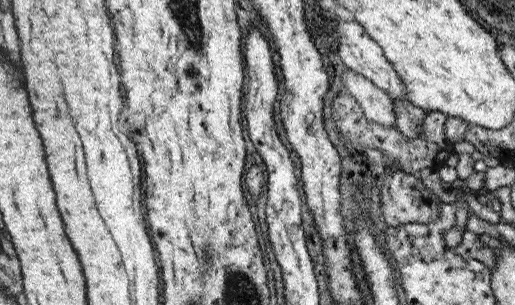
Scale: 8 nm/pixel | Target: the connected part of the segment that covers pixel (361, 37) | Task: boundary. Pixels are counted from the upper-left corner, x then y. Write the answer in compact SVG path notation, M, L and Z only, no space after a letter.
M341 17L336 21L336 34L338 34L338 56L342 64L348 69L361 74L364 78L371 80L374 86L386 92L391 102L394 100L406 100L402 81L396 76L395 70L386 60L382 50L374 40L364 32L364 29L354 20L344 20Z

